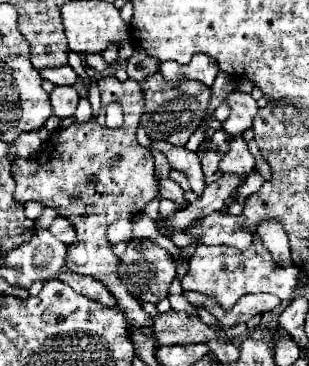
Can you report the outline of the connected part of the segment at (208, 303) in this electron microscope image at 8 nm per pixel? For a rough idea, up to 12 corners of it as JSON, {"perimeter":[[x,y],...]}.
{"perimeter":[[184,292],[190,304],[208,310],[222,326],[234,328],[254,314],[274,310],[274,294],[246,294],[224,310],[206,294]]}

